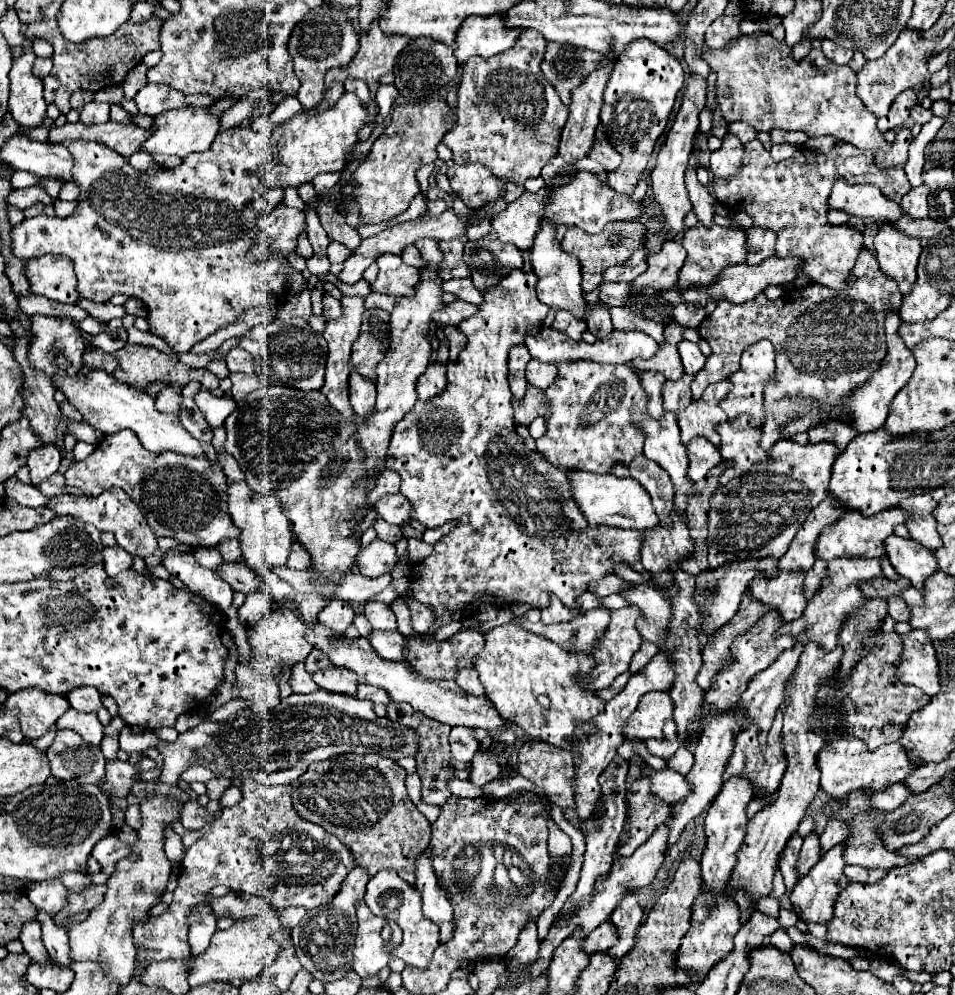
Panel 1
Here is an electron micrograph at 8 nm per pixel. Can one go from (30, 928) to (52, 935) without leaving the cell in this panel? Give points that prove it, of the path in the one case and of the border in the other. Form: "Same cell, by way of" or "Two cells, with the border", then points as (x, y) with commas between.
Two cells, with the border (37, 920), (42, 925), (42, 940), (45, 944), (45, 947), (48, 949), (49, 957), (52, 959), (53, 963)

